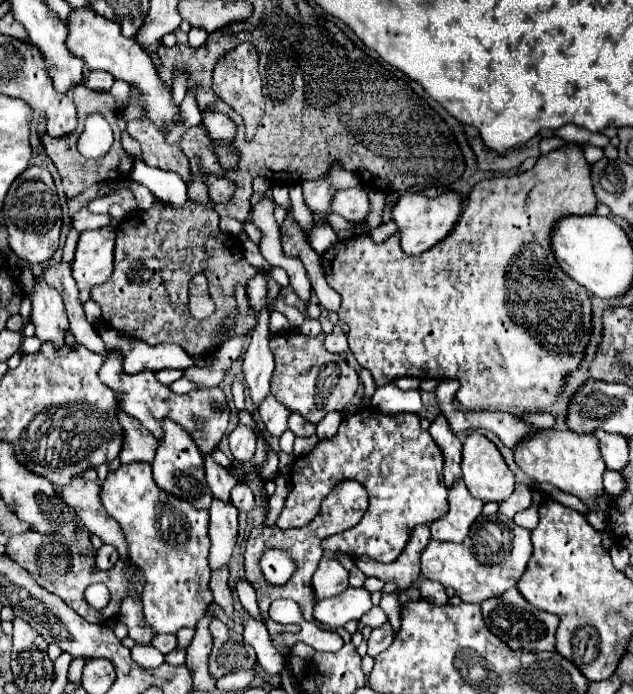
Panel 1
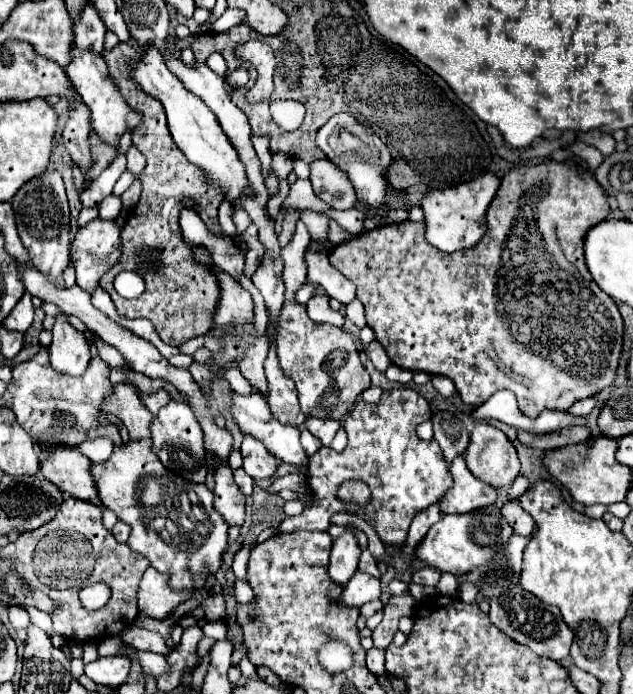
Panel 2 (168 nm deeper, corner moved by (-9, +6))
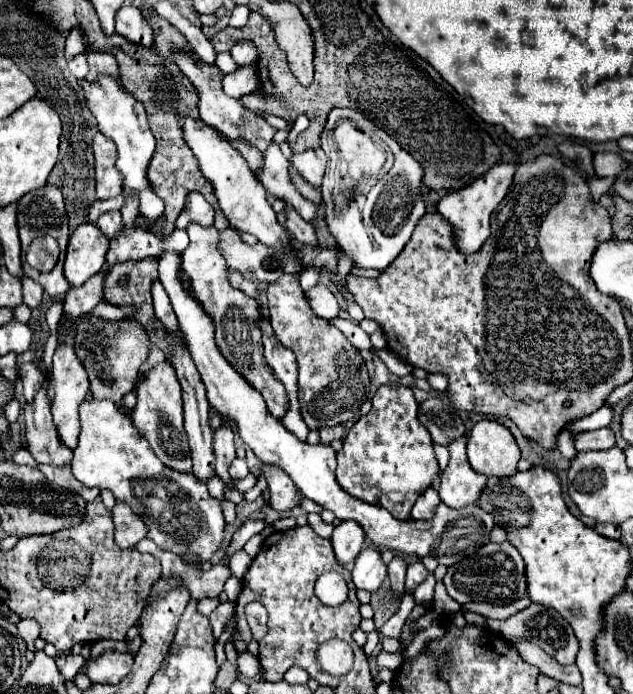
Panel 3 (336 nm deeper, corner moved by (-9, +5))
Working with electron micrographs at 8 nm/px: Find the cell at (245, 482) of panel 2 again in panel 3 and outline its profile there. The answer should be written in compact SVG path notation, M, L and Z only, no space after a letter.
M233 459L233 463L229 465L229 475L231 479L243 479L245 475L249 475L247 463L243 459Z

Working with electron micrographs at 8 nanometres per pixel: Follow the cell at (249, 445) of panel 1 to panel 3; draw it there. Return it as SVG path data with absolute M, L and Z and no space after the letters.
M277 465L263 467L263 471L269 483L269 507L279 513L287 513L299 507L303 495L297 485L289 479L289 475L285 475L285 471L281 471Z

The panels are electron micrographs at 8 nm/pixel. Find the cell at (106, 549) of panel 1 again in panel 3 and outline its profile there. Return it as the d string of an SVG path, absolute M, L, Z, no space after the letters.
M115 503L113 507L113 521L115 521L115 543L123 549L135 547L139 539L147 535L147 525L139 515L133 515L125 503Z

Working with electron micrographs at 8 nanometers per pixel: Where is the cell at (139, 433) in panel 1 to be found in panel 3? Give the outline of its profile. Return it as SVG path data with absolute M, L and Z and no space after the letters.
M91 317L91 319L77 319L75 321L75 351L77 357L81 359L89 383L91 383L91 393L93 399L109 399L117 405L121 411L121 397L129 393L135 387L139 367L149 355L151 341L147 337L145 327L137 321L107 321L101 317Z

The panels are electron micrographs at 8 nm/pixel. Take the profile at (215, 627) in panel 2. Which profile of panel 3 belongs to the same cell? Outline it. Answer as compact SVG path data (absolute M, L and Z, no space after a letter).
M261 521L245 523L245 525L237 531L237 535L233 535L233 541L231 541L231 545L229 545L229 553L227 553L227 557L231 557L239 547L243 547L243 545L253 537L253 535L261 533L265 527L267 527L267 525L265 525L265 523L261 523Z

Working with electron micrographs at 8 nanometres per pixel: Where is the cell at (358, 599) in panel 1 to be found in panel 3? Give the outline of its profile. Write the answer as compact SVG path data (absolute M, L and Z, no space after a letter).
M367 547L363 549L353 565L353 583L357 589L367 589L367 591L377 591L387 577L387 565L381 559L381 551L377 547Z

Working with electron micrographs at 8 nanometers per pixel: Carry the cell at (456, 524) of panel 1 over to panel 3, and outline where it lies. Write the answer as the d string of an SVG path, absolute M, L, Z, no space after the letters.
M461 437L461 439L455 439L451 445L447 445L451 457L449 457L447 469L441 473L439 497L443 503L447 503L453 509L475 503L487 481L485 475L475 473L471 469L465 453L465 443L467 443L467 437Z

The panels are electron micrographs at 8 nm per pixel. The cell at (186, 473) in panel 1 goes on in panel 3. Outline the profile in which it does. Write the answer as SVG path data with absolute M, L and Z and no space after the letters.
M163 361L151 367L149 371L141 373L141 379L137 381L137 405L131 413L131 421L137 427L137 431L151 443L155 455L161 459L163 465L175 471L191 471L189 453L171 451L171 443L181 443L183 439L183 399L181 399L181 385L169 361Z

